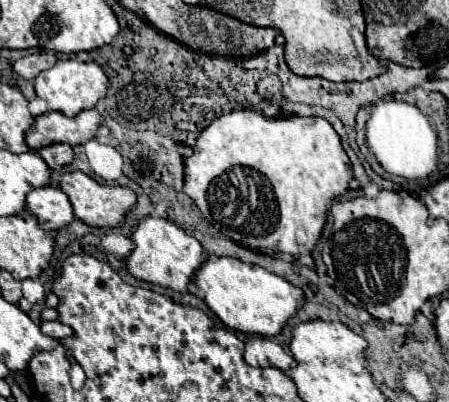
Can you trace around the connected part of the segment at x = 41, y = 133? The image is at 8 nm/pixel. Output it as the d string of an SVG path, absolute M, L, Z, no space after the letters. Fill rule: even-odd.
M96 108L82 110L74 118L62 116L60 112L46 112L38 116L30 132L26 132L26 144L30 146L30 150L40 150L58 142L80 146L90 138L96 138L102 122L104 120Z

